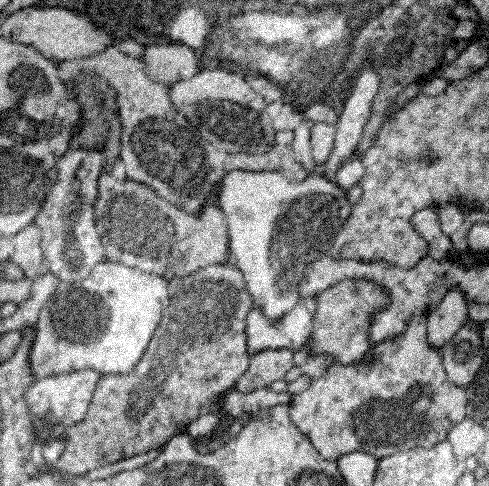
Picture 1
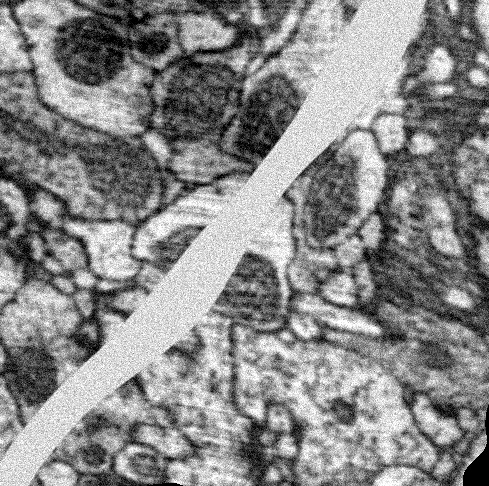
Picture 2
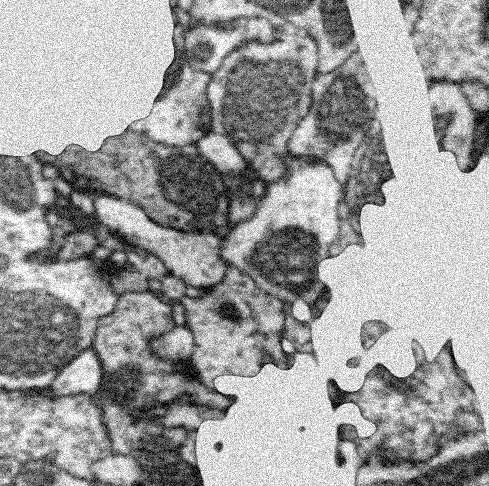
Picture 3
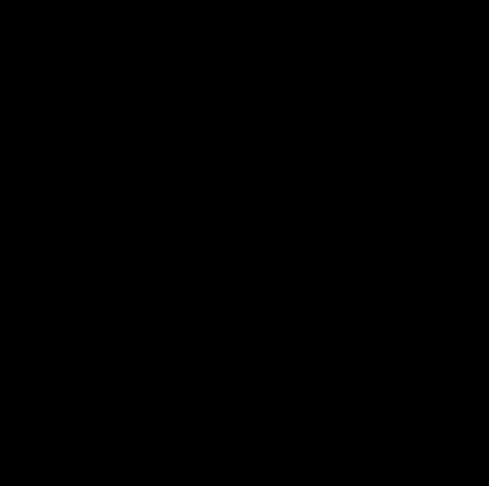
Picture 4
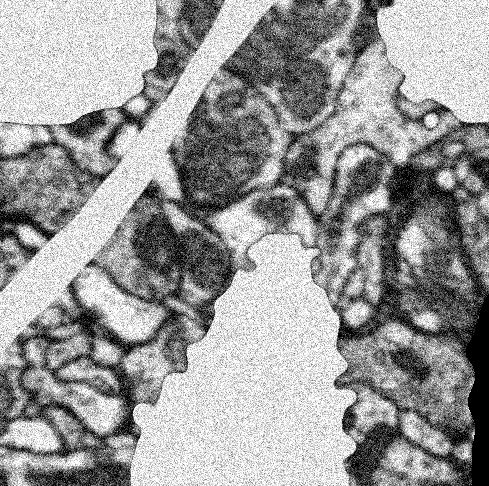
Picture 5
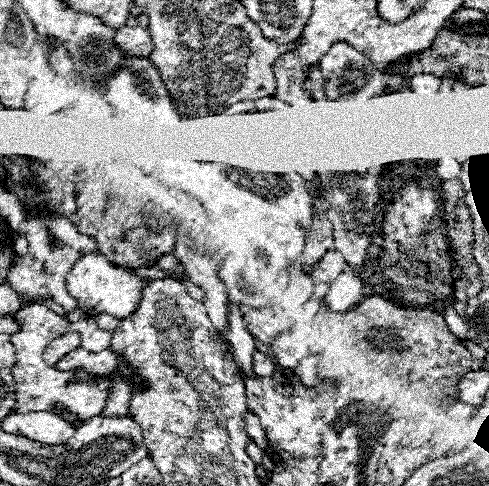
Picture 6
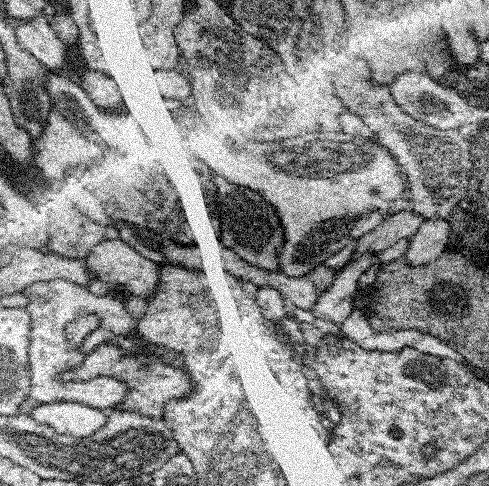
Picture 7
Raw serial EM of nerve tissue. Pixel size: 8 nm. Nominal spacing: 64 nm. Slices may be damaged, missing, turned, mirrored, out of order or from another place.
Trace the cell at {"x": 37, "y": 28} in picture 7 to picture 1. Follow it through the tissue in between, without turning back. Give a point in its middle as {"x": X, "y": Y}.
{"x": 104, "y": 323}

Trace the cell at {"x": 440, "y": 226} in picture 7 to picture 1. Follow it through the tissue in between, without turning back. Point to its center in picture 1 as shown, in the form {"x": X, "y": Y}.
{"x": 322, "y": 136}

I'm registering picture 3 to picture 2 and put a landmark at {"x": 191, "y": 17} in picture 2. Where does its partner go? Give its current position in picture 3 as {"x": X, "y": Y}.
{"x": 242, "y": 18}

